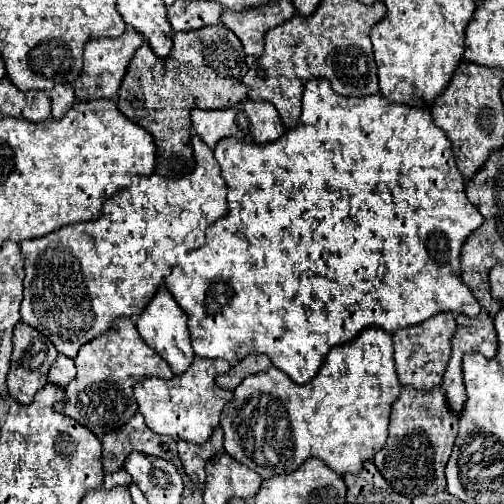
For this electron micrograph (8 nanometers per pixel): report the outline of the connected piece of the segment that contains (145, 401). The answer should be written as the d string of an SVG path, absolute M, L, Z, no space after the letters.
M194 358L190 368L184 374L172 376L170 380L144 378L134 386L134 396L138 400L138 410L146 420L146 426L174 440L186 440L194 444L204 444L214 428L218 426L222 408L232 400L232 392L226 392L216 386L214 378L230 370L230 364L224 360L202 360Z

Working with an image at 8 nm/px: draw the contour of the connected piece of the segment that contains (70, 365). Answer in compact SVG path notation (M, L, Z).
M58 356L58 360L52 364L50 372L48 372L48 384L54 384L54 386L60 386L60 388L66 388L68 382L76 376L76 366L74 366L74 360L66 358L66 356Z

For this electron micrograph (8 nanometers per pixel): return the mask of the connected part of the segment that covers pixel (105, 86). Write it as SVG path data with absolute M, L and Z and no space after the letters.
M126 30L118 40L92 40L86 42L84 48L84 68L78 76L78 80L74 82L74 92L76 92L76 100L78 102L90 102L90 100L98 100L98 98L116 98L122 78L126 74L128 62L132 60L134 52L144 44L142 36L138 36L138 32L130 32Z

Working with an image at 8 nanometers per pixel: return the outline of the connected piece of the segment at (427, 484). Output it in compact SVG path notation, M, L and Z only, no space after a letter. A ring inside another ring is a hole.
M402 388L400 398L394 402L390 418L390 436L380 452L374 456L374 464L386 482L402 496L416 498L422 494L438 494L446 490L444 468L450 458L454 438L458 432L458 418L446 408L446 398L440 388L434 392L414 392Z

